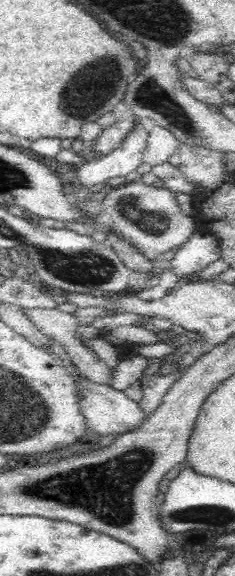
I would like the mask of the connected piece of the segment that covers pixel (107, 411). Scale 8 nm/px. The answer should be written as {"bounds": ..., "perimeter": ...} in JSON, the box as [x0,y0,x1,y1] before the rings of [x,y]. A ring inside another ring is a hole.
{"bounds":[81,380,146,435],"perimeter":[[[86,380],[88,387],[85,387],[83,395],[85,398],[81,401],[81,408],[84,415],[88,417],[87,422],[93,431],[99,435],[121,435],[135,432],[142,427],[145,422],[146,413],[144,408],[138,402],[128,398],[123,391],[116,388],[105,387],[104,385],[95,385]]]}

